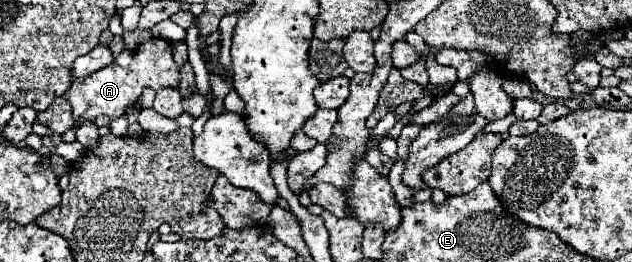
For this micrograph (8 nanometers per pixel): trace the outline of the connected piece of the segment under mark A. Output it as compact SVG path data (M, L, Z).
M152 37L136 49L134 59L128 67L120 67L118 63L112 63L92 75L88 75L80 83L72 83L72 87L66 91L64 97L72 103L72 111L74 111L76 121L80 121L80 119L92 121L100 115L116 119L116 117L124 115L126 109L140 99L140 95L146 87L150 87L154 91L164 89L164 87L176 89L178 81L180 81L180 71L172 59L172 43Z

